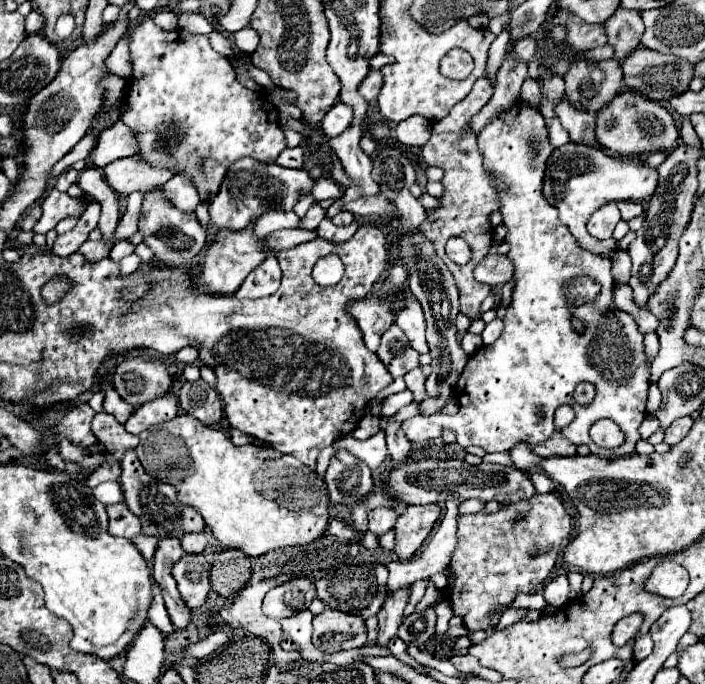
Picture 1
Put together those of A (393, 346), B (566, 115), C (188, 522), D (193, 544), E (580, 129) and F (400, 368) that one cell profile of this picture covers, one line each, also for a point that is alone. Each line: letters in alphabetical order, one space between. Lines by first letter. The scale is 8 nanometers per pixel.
A F
B E
C
D

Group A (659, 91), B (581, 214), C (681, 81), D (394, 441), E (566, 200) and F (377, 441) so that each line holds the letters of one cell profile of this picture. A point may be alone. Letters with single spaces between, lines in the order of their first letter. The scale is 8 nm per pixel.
A C
B E
D
F

